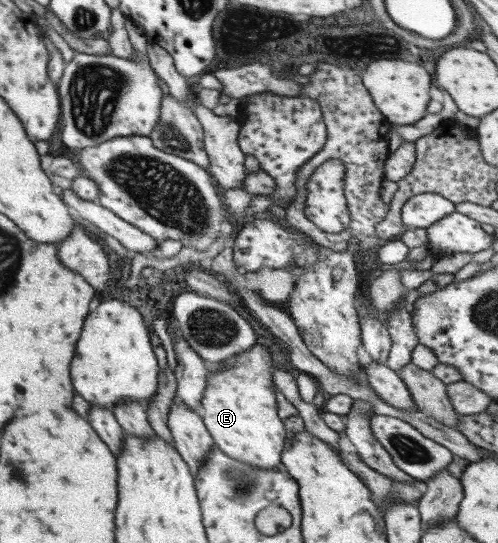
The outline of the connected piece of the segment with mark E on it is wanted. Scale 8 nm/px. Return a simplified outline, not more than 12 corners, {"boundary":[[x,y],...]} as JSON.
{"boundary":[[271,356],[210,373],[199,407],[219,452],[277,470],[286,443]]}

